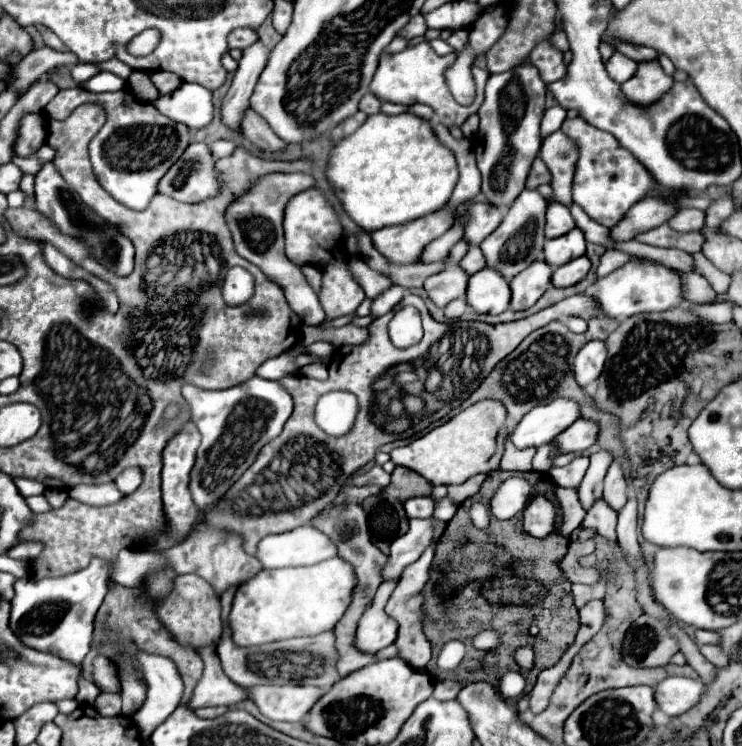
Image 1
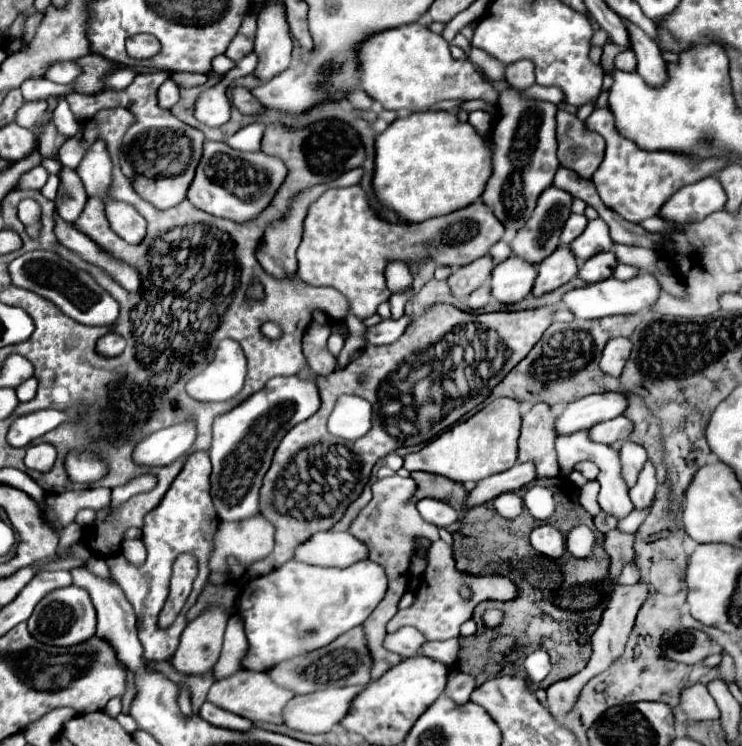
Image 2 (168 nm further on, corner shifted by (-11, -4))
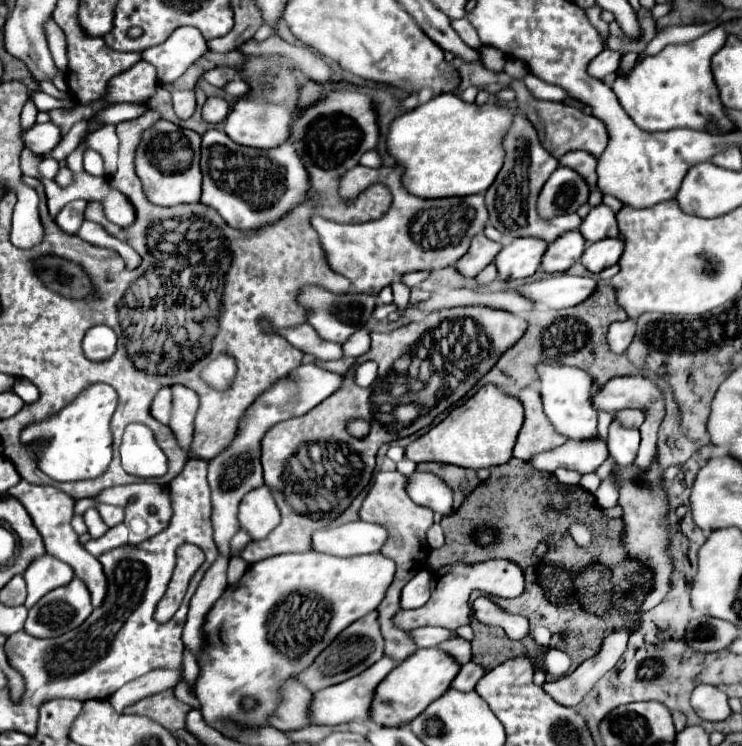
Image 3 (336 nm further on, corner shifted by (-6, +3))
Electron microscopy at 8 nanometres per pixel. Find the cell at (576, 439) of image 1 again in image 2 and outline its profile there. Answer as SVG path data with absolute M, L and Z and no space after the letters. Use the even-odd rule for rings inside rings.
M619 415L615 419L611 419L611 421L597 423L589 433L591 433L593 441L613 445L615 441L627 441L629 435L631 435L631 429L633 429L631 421L625 415Z

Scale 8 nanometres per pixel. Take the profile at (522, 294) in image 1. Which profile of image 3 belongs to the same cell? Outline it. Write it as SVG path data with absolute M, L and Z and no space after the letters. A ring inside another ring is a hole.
M578 230L566 232L548 246L540 268L550 274L566 272L582 256L584 248L586 248L586 240L582 238L582 234Z

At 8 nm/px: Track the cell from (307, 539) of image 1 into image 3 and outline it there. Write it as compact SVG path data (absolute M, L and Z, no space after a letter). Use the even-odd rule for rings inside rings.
M350 522L336 528L322 528L312 536L312 548L316 552L332 556L356 556L378 552L386 540L386 528L372 522Z

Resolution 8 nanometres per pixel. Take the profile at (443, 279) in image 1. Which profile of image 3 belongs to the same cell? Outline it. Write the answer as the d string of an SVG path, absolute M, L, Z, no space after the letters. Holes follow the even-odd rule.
M478 234L478 236L474 236L474 242L472 242L470 250L466 252L466 256L460 258L454 264L454 268L466 278L476 278L496 258L500 248L502 248L502 244L488 240L484 234Z

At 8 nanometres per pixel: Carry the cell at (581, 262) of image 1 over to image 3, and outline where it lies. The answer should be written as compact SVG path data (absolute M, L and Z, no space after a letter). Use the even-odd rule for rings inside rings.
M606 238L606 240L598 240L594 244L588 244L582 258L580 258L580 264L598 274L602 272L604 268L608 266L614 266L618 262L618 258L622 256L622 240L620 238Z

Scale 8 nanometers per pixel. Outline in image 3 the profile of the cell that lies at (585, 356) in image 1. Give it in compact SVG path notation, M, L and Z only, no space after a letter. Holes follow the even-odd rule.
M624 320L624 322L614 322L608 328L608 346L614 354L624 354L626 348L630 346L634 338L634 320Z

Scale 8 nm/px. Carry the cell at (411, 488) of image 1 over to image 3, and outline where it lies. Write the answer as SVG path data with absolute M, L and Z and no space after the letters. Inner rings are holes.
M438 462L416 464L416 472L430 472L434 476L438 476L440 480L444 480L454 492L454 510L464 502L464 498L474 490L474 486L480 484L474 470L448 466L448 464L438 464Z

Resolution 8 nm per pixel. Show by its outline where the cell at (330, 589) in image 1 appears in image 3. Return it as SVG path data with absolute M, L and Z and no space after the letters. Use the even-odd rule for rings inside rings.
M310 550L302 554L278 554L252 564L236 584L226 588L226 592L220 596L220 600L214 604L214 608L206 616L206 650L200 658L200 676L194 686L194 694L198 694L198 700L202 704L204 720L216 730L222 730L222 722L226 720L232 720L238 724L250 724L250 726L268 724L266 720L272 714L274 706L278 704L280 684L292 678L298 670L304 670L306 666L310 666L310 662L346 626L366 616L368 612L376 610L376 606L384 598L384 592L392 584L392 578L394 578L394 562L382 554L336 558L330 554L320 554ZM290 596L292 596L292 604L302 604L304 612L294 612L294 614L286 612L286 616L280 618L282 622L282 648L280 648L270 638L270 622L274 622L274 612L278 606L290 604ZM292 622L304 622L306 630L302 638L298 638L298 634L296 636L292 634L298 628ZM244 698L254 698L256 706L252 710L244 710L242 708Z

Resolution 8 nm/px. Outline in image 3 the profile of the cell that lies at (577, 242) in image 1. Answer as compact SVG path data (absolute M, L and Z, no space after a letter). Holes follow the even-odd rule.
M600 204L600 206L590 210L590 214L582 220L578 230L582 232L586 242L598 242L598 240L604 240L604 238L616 238L618 236L616 216L606 204Z

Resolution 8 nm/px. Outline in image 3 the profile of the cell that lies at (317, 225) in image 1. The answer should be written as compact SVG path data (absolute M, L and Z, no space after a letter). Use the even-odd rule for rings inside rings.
M356 166L340 178L340 198L354 200L362 190L372 184L384 184L392 194L392 206L380 220L368 220L362 224L338 224L326 218L314 216L312 226L320 236L322 250L326 254L328 266L348 278L356 292L360 294L380 294L380 290L396 276L414 270L436 270L452 266L470 248L470 240L484 232L488 212L484 206L484 196L464 196L464 198L442 198L442 200L420 200L410 196L400 184L400 168L364 168Z

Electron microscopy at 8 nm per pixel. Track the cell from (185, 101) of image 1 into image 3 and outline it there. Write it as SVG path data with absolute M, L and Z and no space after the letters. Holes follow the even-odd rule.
M208 98L202 106L202 118L206 122L212 122L212 124L214 122L224 122L226 114L228 114L228 104L222 98Z

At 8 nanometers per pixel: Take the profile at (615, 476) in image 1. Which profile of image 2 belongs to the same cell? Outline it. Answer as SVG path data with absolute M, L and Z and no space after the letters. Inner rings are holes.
M625 441L619 455L621 455L621 465L623 465L623 479L627 481L629 487L633 487L639 471L643 469L643 463L647 461L647 453L641 445L633 441Z

